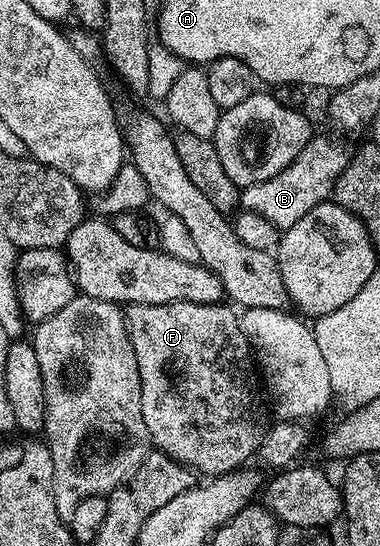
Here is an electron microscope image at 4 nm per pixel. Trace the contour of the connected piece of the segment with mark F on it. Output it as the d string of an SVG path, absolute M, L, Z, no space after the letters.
M179 300L165 304L130 304L124 308L134 358L138 358L140 367L142 419L146 421L152 448L165 452L172 460L191 468L193 473L205 472L208 478L245 467L264 441L270 424L260 405L262 388L258 383L252 345L246 334L242 334L237 313L232 313L231 307L224 307L223 303L199 304Z

